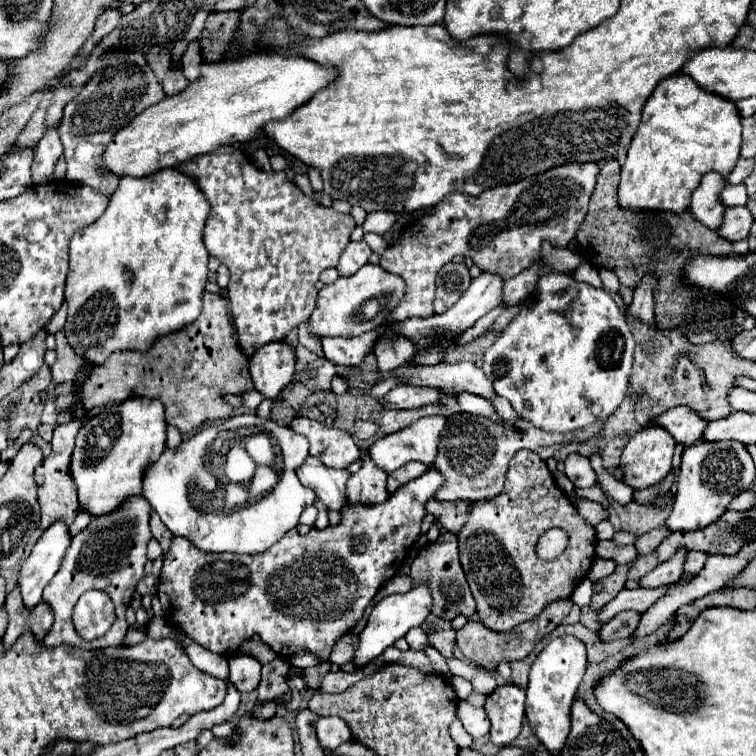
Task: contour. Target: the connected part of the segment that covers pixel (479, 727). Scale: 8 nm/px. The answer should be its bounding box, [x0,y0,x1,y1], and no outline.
[458,701,490,739]

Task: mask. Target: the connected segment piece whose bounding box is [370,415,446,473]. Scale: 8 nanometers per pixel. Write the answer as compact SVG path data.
M430 415L414 421L412 425L376 439L370 447L370 455L378 467L392 473L408 461L422 461L432 465L438 453L440 431L444 429L446 417Z

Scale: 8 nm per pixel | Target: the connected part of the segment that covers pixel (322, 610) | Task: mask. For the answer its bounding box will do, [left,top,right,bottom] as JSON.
[158,469,444,663]

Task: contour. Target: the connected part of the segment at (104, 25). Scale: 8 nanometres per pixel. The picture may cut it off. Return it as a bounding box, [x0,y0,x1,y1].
[94,9,122,43]

